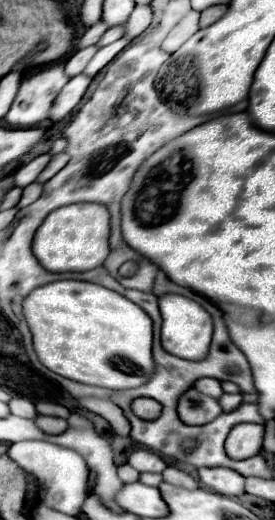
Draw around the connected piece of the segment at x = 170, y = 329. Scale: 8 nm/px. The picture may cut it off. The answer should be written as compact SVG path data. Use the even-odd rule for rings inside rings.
M163 294L159 296L159 310L163 318L163 328L161 328L161 344L163 348L179 358L185 360L203 360L207 356L209 344L211 344L211 334L213 334L213 322L209 312L199 306L197 302L179 296L179 294Z

